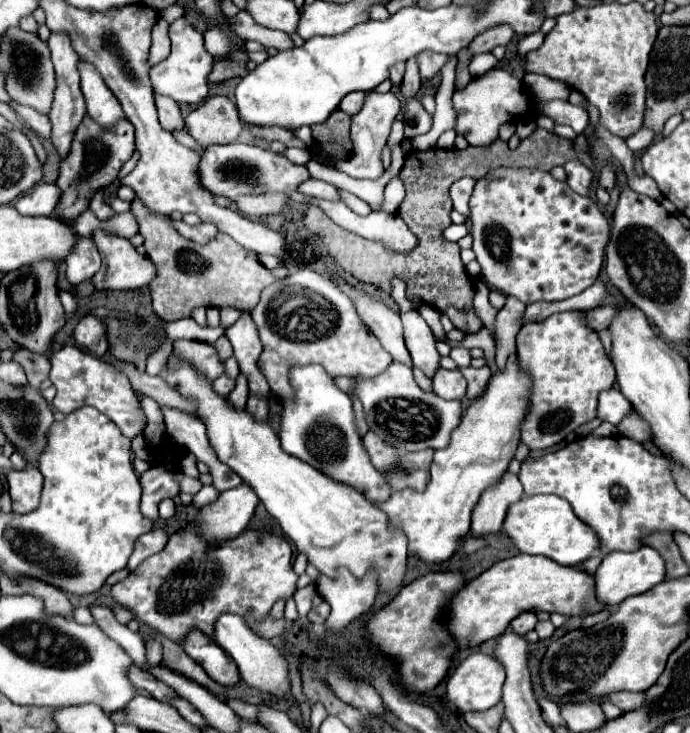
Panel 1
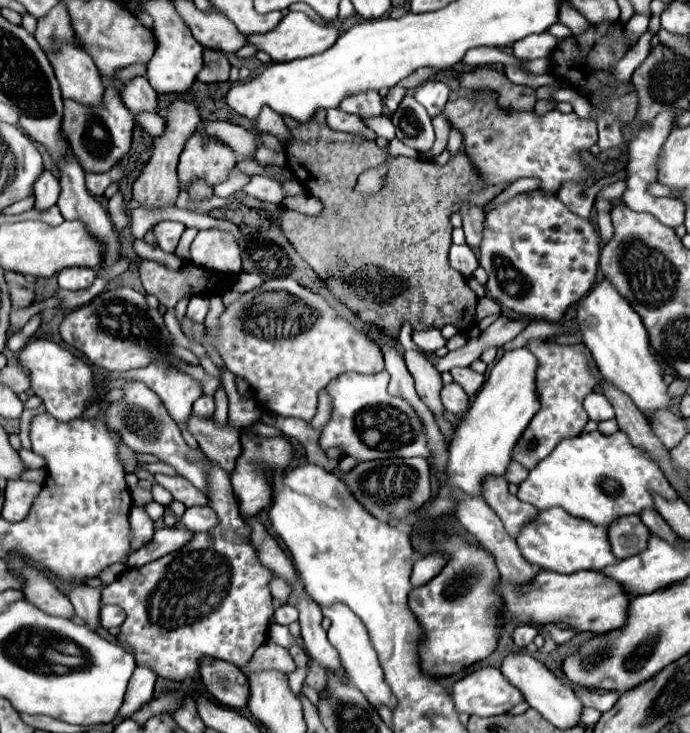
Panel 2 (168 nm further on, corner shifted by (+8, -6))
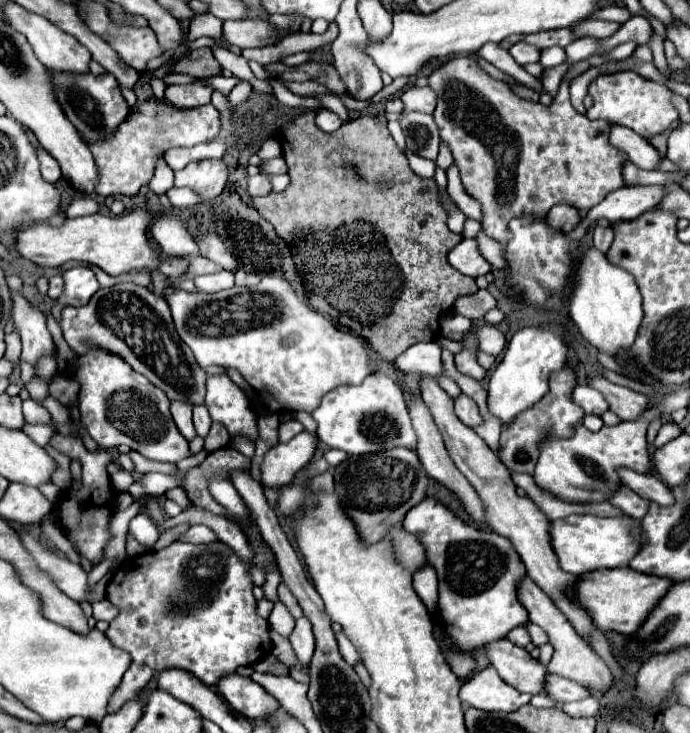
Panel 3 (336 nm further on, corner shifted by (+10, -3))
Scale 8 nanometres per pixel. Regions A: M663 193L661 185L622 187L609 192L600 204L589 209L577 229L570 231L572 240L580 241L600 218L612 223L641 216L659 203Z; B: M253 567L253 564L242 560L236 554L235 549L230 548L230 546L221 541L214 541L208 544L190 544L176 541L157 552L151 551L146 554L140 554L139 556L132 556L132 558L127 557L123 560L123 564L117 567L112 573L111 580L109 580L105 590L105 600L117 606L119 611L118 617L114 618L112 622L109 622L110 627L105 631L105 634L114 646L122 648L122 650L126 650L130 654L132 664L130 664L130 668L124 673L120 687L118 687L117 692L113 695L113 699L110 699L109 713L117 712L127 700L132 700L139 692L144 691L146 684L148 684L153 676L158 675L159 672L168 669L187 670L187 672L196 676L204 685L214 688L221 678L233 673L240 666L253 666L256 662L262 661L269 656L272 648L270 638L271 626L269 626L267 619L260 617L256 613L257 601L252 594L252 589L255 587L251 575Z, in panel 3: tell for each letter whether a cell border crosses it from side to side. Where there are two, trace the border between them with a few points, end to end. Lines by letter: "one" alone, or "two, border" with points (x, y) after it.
A: one
B: one

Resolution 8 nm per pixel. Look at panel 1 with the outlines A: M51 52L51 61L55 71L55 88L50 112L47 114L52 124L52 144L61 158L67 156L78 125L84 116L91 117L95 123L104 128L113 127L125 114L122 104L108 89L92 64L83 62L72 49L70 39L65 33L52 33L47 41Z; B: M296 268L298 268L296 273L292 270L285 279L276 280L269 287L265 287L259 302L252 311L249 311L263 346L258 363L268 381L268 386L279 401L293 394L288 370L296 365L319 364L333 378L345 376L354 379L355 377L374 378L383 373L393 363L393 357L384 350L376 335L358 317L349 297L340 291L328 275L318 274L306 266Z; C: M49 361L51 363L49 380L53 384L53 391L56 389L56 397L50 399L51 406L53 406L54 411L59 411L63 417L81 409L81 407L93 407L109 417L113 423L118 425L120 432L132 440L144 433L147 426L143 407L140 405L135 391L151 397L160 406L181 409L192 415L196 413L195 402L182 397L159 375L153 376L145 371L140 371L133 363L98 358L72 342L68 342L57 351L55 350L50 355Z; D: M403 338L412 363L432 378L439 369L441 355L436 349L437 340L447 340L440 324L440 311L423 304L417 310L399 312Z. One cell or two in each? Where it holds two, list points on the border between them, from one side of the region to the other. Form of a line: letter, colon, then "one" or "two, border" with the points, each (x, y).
A: two, border (80, 60), (77, 65), (80, 75), (79, 86), (86, 105), (87, 115)
B: one
C: two, border (111, 361), (112, 367), (127, 379), (128, 384), (134, 391)
D: two, border (417, 309), (417, 312), (437, 339)

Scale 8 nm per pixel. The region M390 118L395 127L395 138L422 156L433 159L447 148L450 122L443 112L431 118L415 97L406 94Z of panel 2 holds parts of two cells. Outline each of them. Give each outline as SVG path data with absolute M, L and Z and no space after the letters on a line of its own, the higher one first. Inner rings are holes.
M406 94L390 118L395 127L395 138L422 156L430 152L435 140L432 118L415 97Z
M443 112L432 118L432 122L435 132L435 140L432 149L430 149L430 152L427 152L426 154L428 159L436 158L436 156L440 155L440 153L442 153L444 149L447 148L451 131L450 122L448 122L446 117L444 117Z

